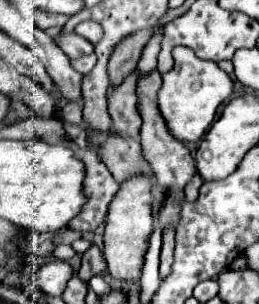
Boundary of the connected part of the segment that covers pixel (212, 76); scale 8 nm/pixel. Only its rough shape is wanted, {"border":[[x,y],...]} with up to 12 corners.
{"border":[[187,46],[163,74],[159,110],[181,142],[197,142],[233,80]]}

